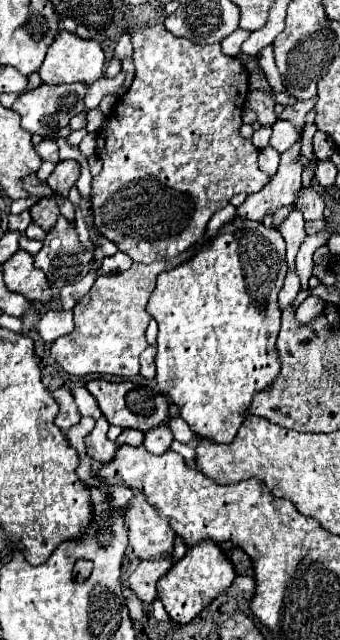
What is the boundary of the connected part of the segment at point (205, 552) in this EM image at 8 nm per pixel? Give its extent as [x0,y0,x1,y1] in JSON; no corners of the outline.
[158,539,236,623]

